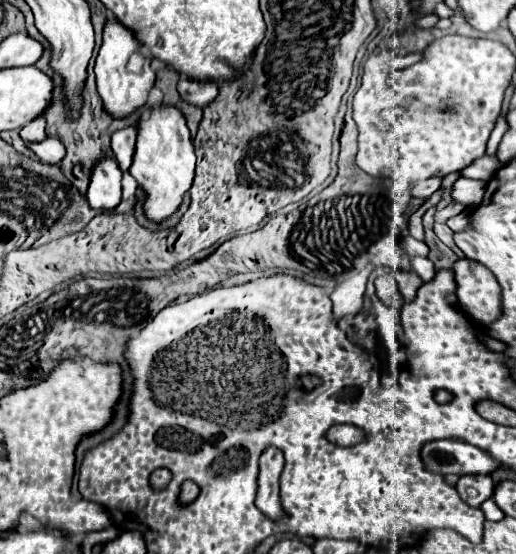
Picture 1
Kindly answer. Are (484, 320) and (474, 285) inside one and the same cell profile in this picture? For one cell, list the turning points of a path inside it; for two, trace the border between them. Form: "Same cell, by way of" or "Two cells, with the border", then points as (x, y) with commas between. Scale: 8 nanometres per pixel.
Same cell, by way of (464, 293)

